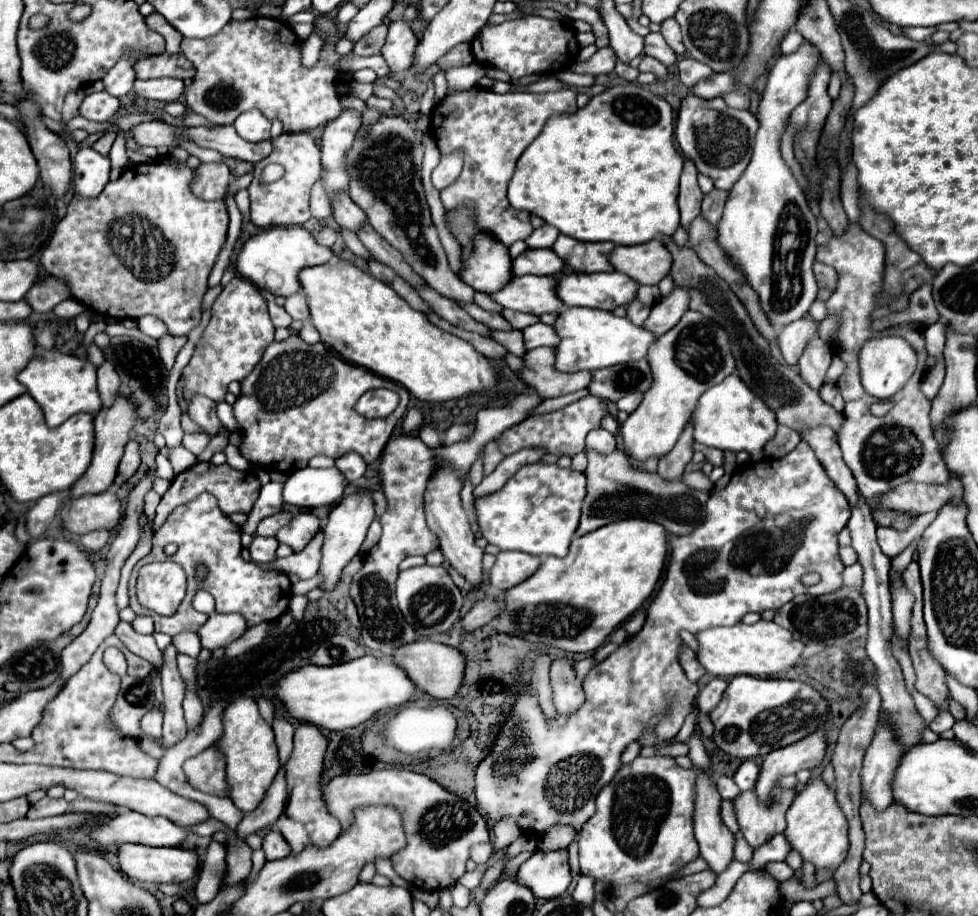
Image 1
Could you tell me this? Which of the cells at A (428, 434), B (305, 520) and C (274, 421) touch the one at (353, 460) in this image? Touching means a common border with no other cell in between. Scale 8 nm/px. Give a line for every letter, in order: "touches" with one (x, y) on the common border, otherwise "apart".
A: apart
B: apart
C: touches (355, 453)

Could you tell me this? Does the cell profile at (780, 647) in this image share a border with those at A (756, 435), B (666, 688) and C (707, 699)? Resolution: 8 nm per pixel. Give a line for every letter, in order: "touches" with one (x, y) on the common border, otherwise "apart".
A: apart
B: touches (717, 626)
C: touches (718, 676)

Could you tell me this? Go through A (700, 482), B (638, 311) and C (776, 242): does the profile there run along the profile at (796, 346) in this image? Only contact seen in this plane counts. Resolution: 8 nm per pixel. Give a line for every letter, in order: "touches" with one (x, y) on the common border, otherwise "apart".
A: apart
B: apart
C: touches (792, 321)

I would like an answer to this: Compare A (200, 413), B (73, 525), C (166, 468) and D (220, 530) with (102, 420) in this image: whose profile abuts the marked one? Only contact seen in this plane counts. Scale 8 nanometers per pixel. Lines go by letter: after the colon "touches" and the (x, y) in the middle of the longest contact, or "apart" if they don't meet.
A: apart
B: touches (89, 494)
C: apart
D: apart

